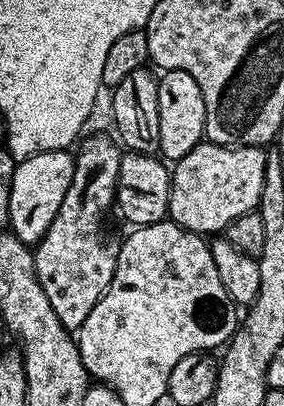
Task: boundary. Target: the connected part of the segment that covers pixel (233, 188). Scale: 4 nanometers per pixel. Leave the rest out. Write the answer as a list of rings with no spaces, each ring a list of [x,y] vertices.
[[[206,139],[171,169],[170,220],[190,233],[219,235],[237,215],[258,210],[268,150],[257,145],[214,145]]]

